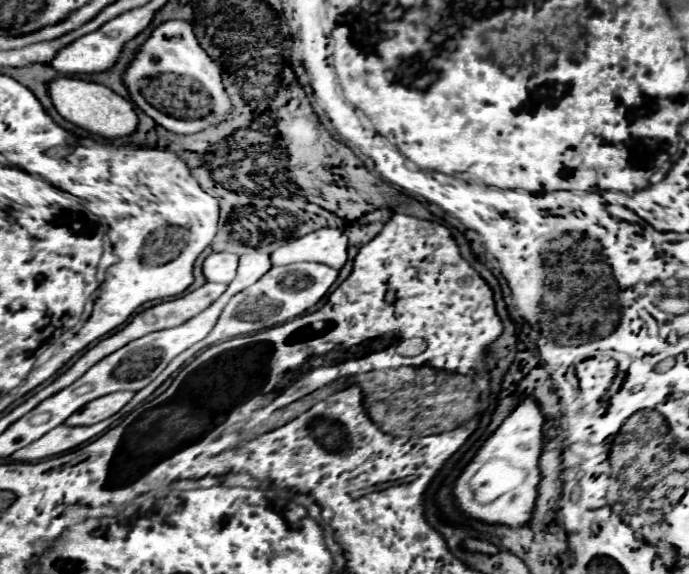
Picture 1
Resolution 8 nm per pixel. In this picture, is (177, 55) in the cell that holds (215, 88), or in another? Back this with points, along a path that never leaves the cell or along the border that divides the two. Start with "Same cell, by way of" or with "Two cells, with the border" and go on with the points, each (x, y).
Same cell, by way of (196, 68)

